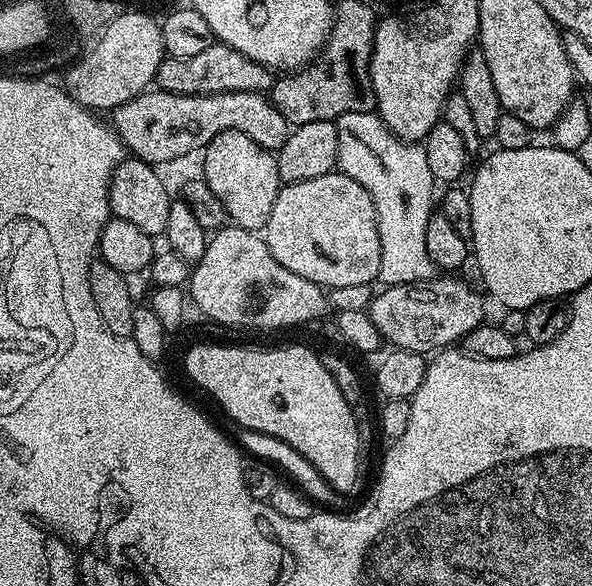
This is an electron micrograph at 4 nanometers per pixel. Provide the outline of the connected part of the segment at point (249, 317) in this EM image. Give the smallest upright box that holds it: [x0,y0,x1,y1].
[187,225,330,331]

